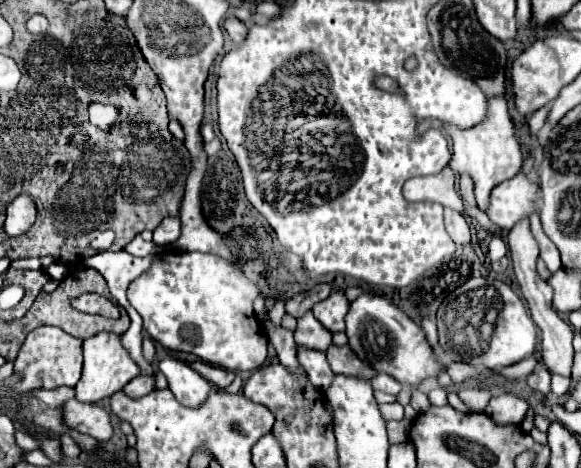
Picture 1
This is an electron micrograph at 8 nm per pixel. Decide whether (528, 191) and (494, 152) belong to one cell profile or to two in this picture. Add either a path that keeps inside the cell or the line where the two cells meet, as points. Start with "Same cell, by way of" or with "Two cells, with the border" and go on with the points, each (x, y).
Two cells, with the border (487, 213), (490, 205), (490, 194), (494, 191), (494, 188), (497, 188), (498, 184), (510, 180), (510, 178), (513, 178), (522, 171)

